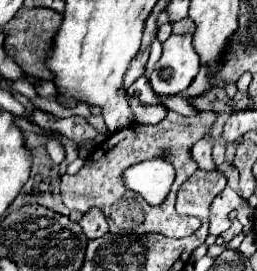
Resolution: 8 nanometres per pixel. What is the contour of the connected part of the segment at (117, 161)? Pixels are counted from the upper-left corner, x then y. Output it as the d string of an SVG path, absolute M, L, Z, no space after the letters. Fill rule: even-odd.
M173 110L167 112L167 116L157 122L157 124L129 124L113 134L109 134L87 158L85 166L75 174L69 176L65 174L61 178L61 200L69 210L79 210L87 212L89 208L97 206L103 210L107 222L109 222L109 232L131 232L131 234L145 234L145 232L159 232L163 236L171 238L183 238L193 234L199 226L201 220L193 216L179 216L175 212L175 194L179 186L197 170L197 164L191 160L189 150L195 142L205 138L205 134L211 130L211 126L217 120L217 112L201 112L197 118L185 118ZM151 158L167 158L177 170L173 188L169 192L169 198L165 198L165 204L159 204L153 208L151 204L145 204L141 196L135 192L129 192L125 188L125 178L123 172L125 168L139 164L143 160Z

